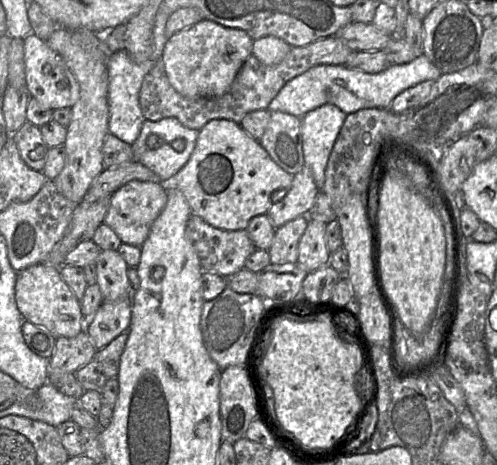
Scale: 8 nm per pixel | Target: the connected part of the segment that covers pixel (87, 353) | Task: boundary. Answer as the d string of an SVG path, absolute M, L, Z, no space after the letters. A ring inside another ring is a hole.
M86 330L72 338L56 338L53 355L49 359L48 377L51 373L76 373L88 364L96 353Z

